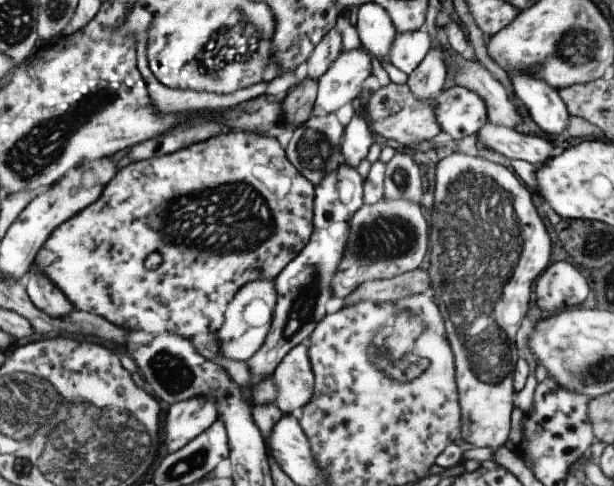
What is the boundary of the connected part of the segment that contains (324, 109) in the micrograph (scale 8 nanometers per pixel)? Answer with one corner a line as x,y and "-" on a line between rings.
342,51
328,71
317,79
317,98
311,115
328,115
350,101
356,102
362,84
371,74
371,57
366,51

